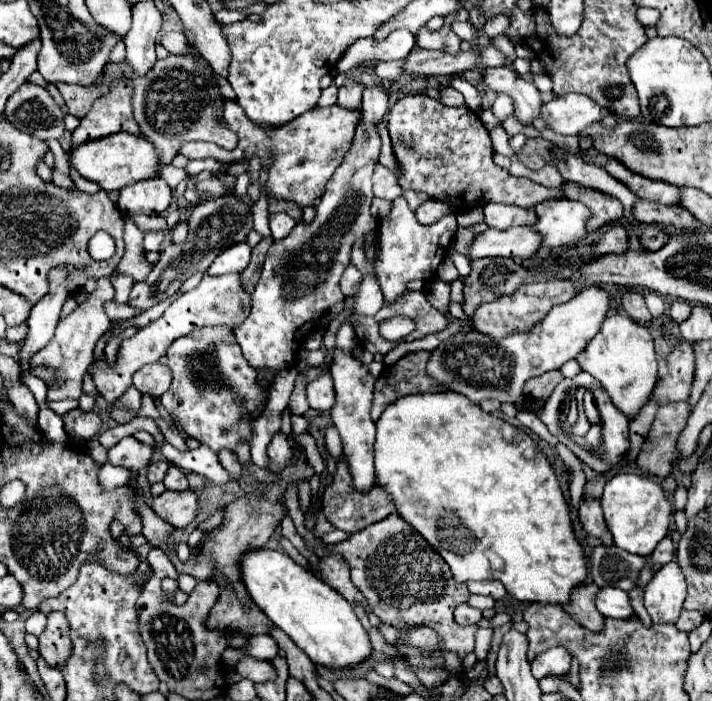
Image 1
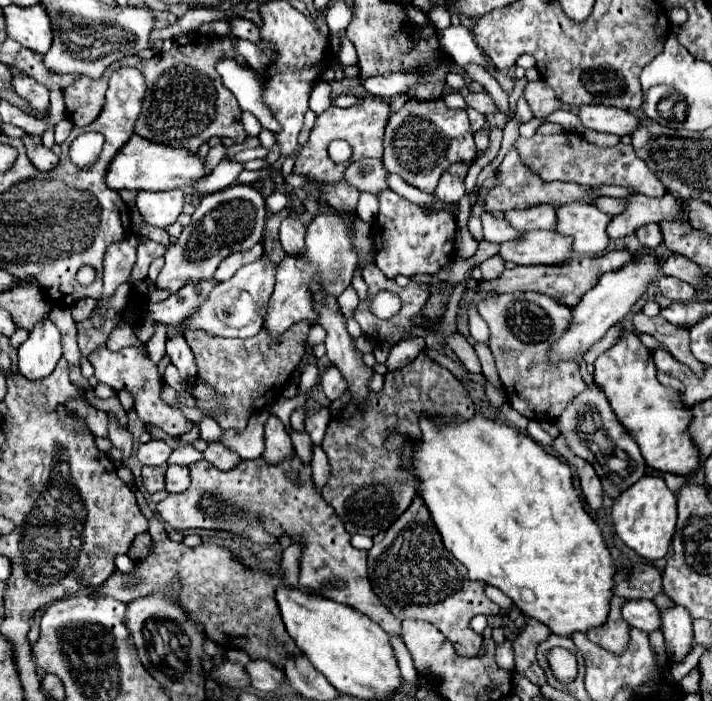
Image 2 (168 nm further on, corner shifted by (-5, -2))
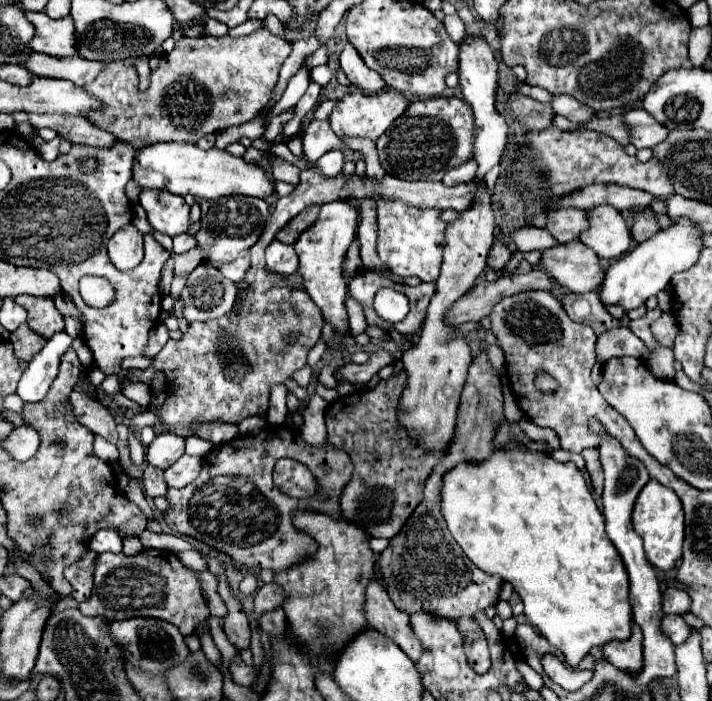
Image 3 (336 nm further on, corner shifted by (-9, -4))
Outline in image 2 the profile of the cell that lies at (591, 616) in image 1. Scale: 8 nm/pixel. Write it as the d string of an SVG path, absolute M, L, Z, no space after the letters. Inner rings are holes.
M614 596L610 602L608 624L604 624L600 628L592 628L586 634L594 644L598 644L604 650L614 652L614 654L624 652L624 648L628 646L628 632L630 632L630 624L620 616L620 604L624 604L624 598Z

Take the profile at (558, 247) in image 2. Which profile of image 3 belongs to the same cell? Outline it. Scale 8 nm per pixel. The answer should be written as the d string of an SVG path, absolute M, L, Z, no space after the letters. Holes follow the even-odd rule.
M580 240L560 242L552 248L542 250L540 264L546 272L572 292L598 290L604 278L604 268L596 254Z

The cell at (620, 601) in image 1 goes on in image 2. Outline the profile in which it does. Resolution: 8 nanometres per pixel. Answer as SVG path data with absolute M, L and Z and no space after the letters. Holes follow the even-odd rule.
M630 600L622 606L622 616L632 628L654 632L660 630L660 610L652 600Z

